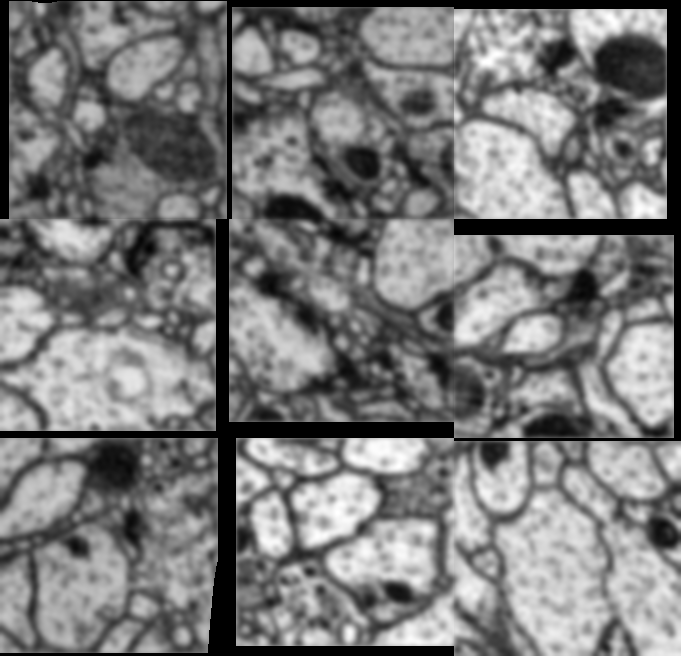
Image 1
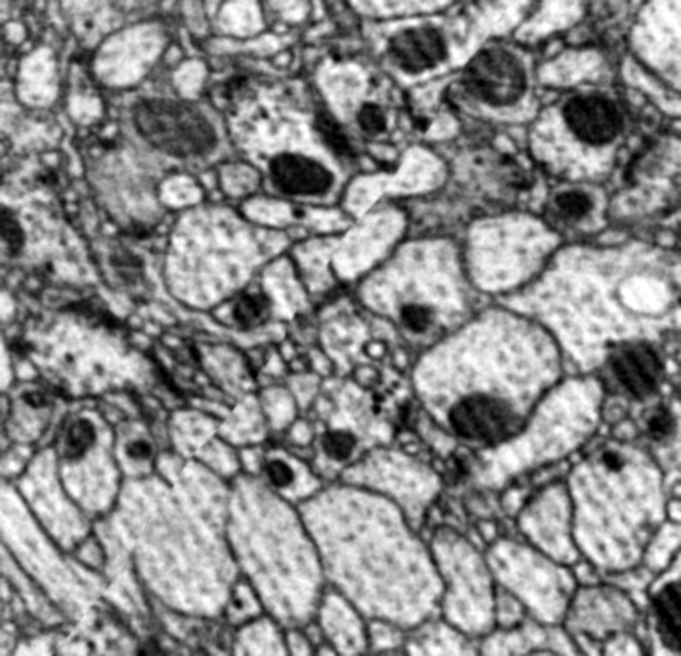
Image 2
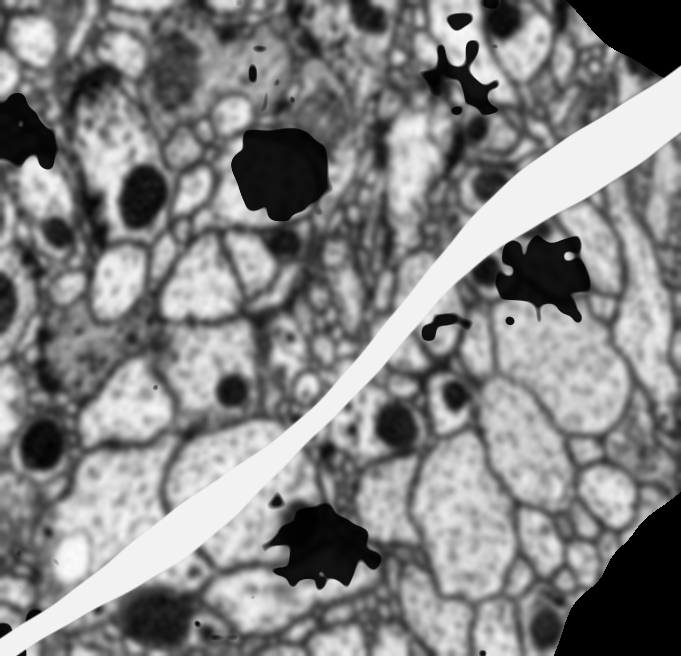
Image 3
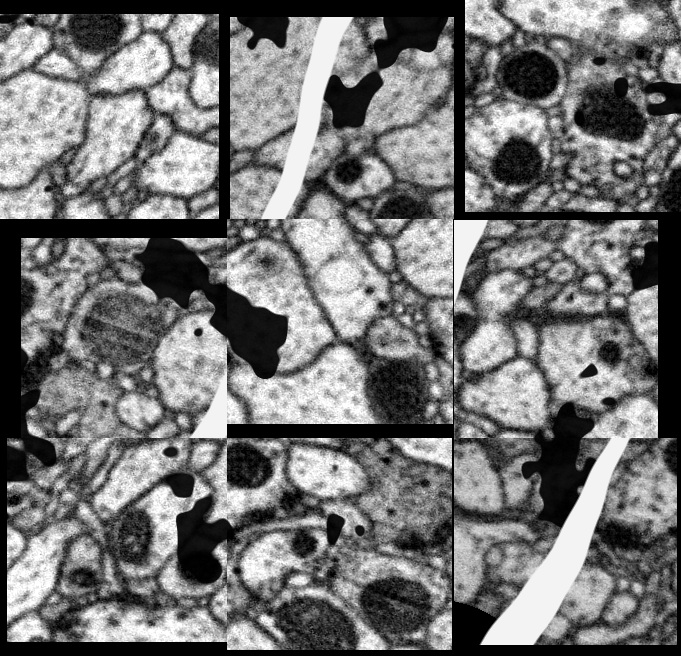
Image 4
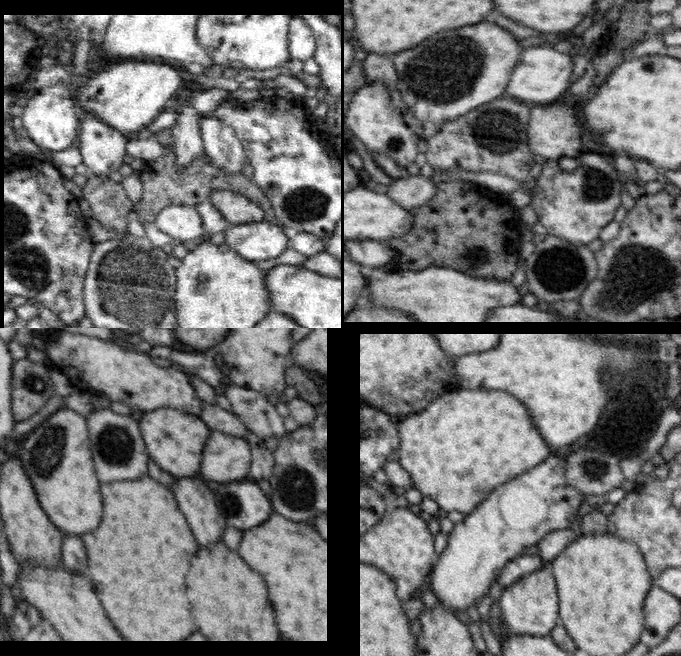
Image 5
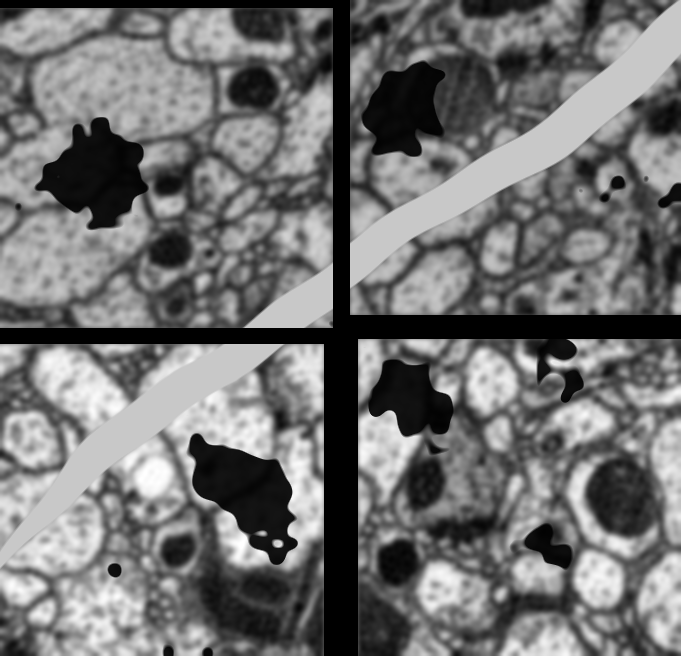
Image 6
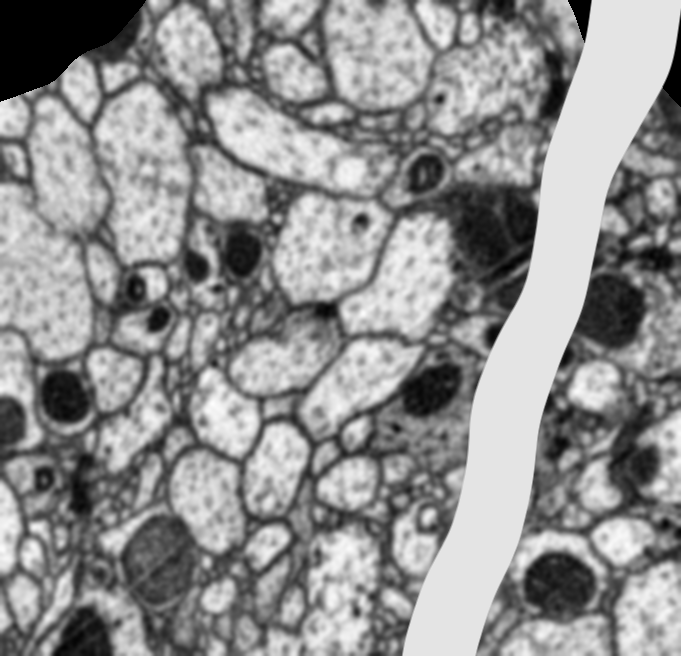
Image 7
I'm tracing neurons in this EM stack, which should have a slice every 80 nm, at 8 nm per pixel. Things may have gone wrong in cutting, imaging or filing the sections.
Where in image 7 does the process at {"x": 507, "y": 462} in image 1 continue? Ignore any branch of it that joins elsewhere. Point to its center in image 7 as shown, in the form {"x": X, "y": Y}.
{"x": 1, "y": 397}

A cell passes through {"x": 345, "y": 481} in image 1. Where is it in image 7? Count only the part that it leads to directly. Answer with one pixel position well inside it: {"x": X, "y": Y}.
{"x": 271, "y": 476}

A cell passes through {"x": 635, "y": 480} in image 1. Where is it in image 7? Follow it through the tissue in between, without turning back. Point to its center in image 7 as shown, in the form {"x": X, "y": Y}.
{"x": 116, "y": 377}

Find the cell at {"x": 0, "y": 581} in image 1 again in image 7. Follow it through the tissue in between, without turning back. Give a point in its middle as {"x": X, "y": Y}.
{"x": 296, "y": 78}

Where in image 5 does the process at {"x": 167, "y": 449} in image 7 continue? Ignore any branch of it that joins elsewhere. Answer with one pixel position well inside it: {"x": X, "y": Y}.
{"x": 192, "y": 337}

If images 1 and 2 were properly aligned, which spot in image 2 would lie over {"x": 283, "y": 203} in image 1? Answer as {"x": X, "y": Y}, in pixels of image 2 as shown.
{"x": 292, "y": 165}

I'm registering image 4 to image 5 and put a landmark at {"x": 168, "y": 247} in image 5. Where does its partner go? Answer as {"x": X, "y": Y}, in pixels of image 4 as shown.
{"x": 133, "y": 378}

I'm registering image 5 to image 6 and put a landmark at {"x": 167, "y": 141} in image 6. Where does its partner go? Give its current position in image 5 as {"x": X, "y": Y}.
{"x": 186, "y": 516}

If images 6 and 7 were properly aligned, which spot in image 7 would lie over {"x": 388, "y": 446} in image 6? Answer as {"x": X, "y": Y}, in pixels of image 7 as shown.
{"x": 386, "y": 366}

